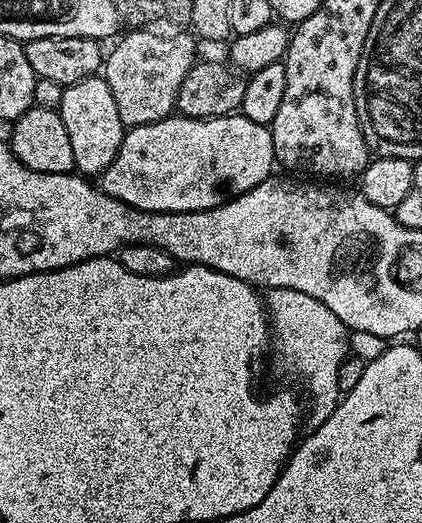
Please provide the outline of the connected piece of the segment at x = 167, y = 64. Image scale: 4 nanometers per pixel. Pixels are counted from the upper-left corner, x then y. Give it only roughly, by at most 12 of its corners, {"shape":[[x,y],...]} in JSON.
{"shape":[[133,28],[103,77],[126,128],[177,109],[199,58],[192,33]]}

